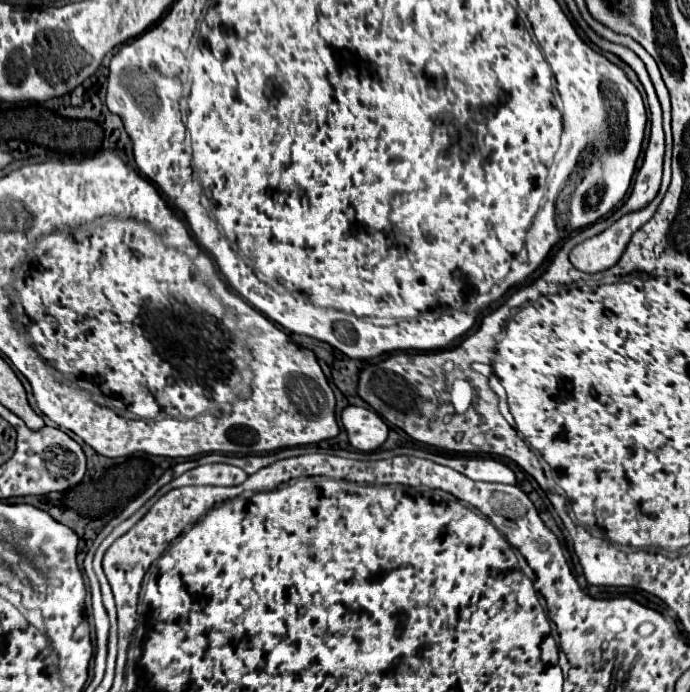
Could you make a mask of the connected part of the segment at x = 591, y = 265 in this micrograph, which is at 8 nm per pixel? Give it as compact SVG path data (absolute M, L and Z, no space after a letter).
M659 194L645 208L631 212L631 214L625 214L615 224L611 224L605 232L577 244L569 254L571 264L577 270L583 270L589 274L615 266L617 260L621 258L625 246L629 244L633 232L637 232L655 214L661 198L663 198L663 194Z

